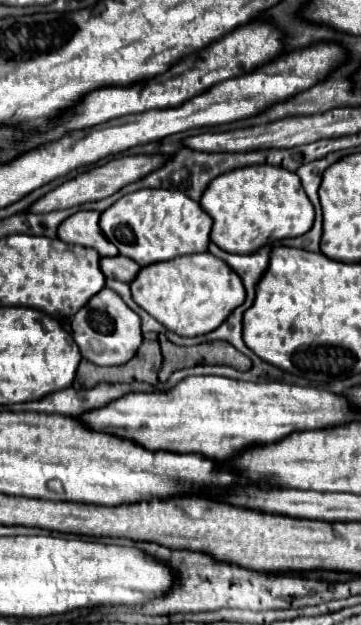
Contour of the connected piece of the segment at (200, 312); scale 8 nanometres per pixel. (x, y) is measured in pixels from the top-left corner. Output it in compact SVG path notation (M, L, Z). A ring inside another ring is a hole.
M212 253L186 255L142 267L140 275L130 283L130 287L134 301L146 313L182 337L204 335L210 333L210 329L214 331L246 299L246 291L238 273Z

